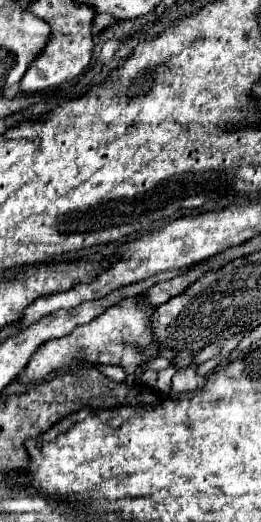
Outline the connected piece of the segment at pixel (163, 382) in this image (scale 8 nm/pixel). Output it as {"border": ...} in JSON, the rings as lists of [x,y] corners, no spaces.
{"border":[[[171,366],[158,372],[156,390],[162,394],[168,394],[171,387],[171,379],[178,370],[176,366]]]}

